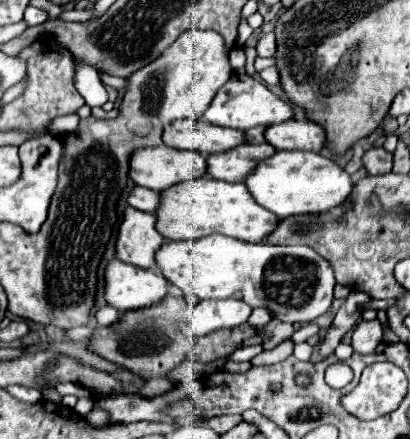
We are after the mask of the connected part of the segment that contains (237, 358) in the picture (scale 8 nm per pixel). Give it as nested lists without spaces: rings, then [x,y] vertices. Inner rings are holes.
[[[261,344],[240,346],[240,348],[236,348],[232,354],[228,354],[226,360],[228,360],[228,362],[248,362],[252,356],[256,356],[256,354],[260,354],[262,351],[263,347]]]

